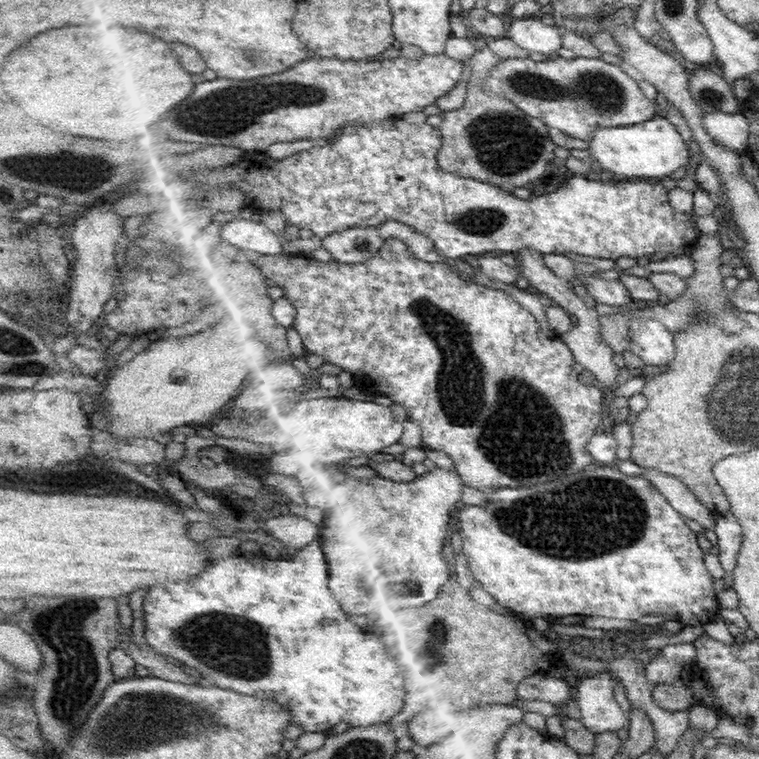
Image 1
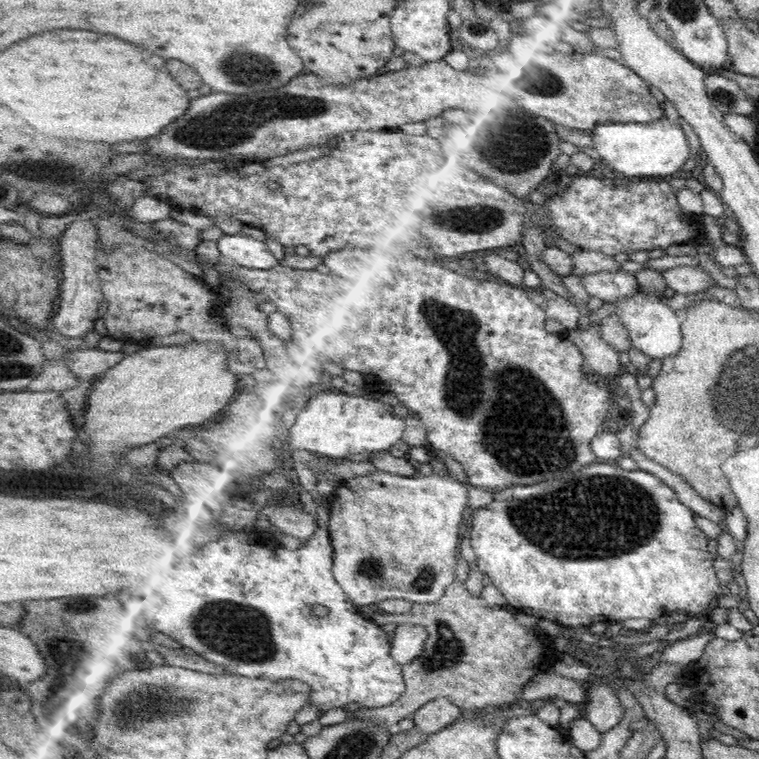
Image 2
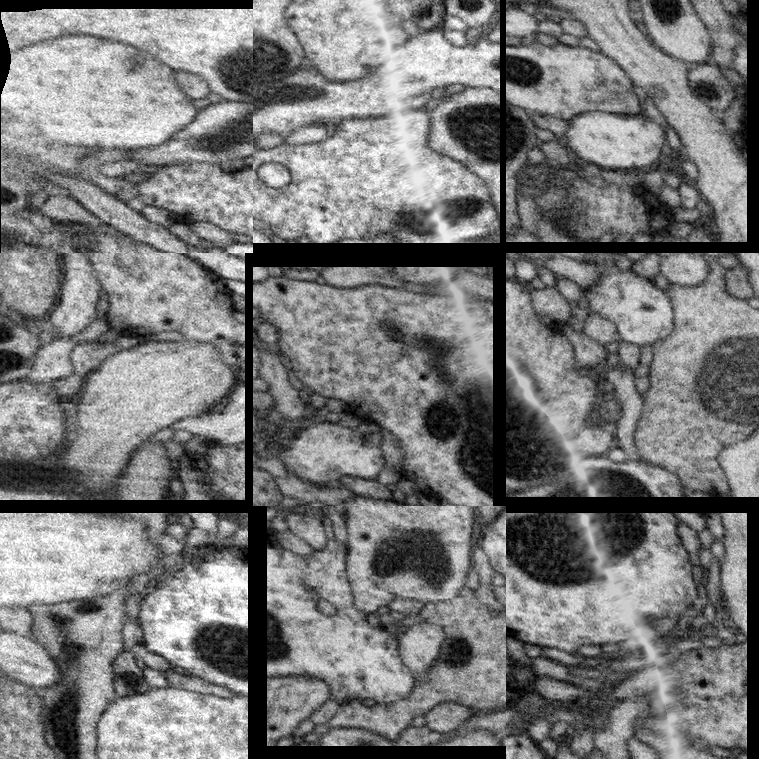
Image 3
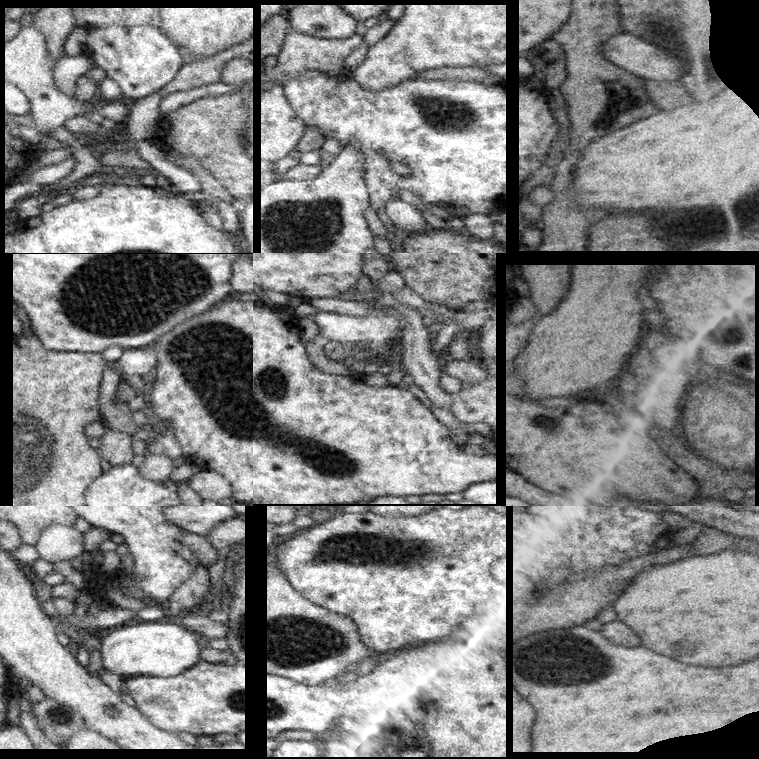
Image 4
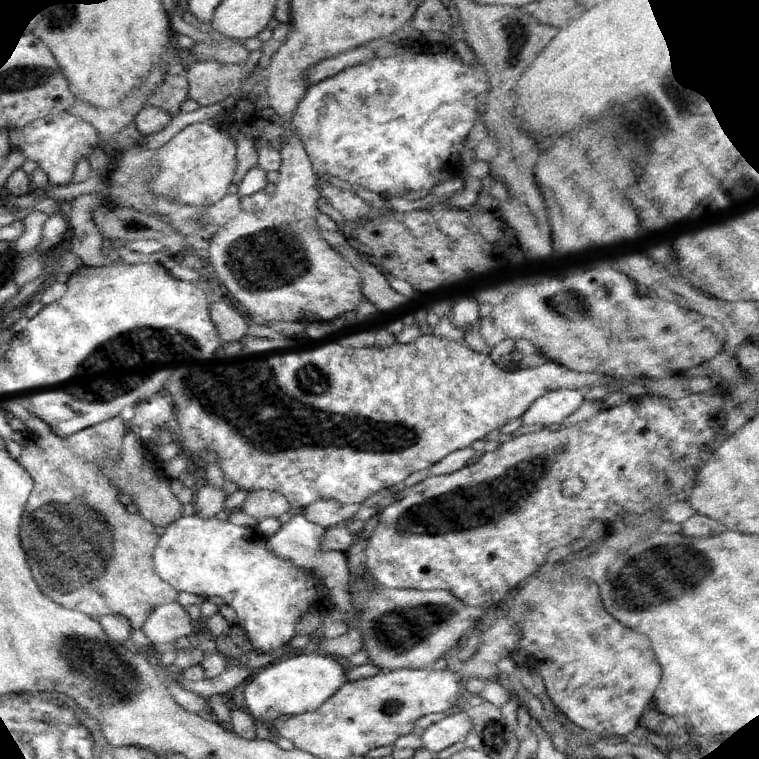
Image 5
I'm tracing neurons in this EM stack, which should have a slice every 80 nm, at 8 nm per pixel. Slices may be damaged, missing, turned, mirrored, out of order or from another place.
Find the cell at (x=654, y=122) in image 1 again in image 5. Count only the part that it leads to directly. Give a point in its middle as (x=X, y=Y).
(x=302, y=682)

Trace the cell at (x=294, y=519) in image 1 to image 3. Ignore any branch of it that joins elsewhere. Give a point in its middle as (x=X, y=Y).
(x=310, y=529)

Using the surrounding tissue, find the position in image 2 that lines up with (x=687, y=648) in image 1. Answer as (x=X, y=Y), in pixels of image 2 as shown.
(x=695, y=646)

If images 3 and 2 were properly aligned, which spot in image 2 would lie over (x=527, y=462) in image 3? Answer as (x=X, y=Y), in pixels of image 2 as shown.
(x=530, y=458)

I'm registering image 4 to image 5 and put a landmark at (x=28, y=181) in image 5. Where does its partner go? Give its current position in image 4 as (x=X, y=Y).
(x=97, y=83)

